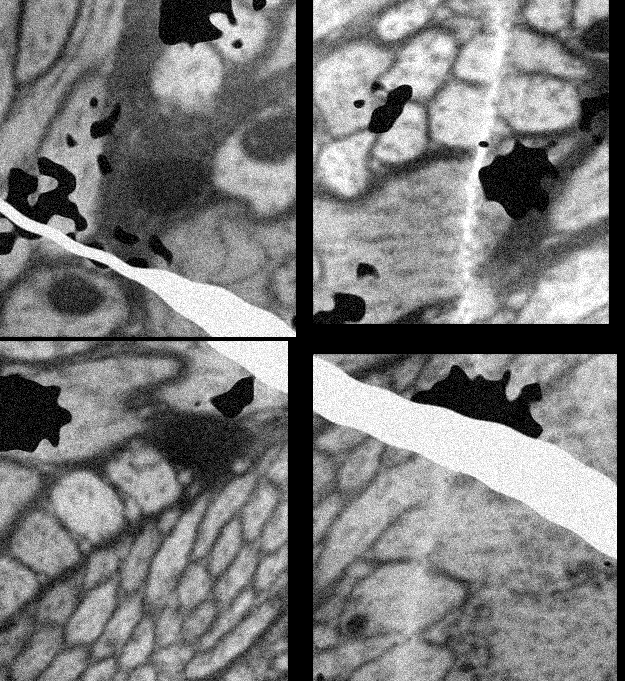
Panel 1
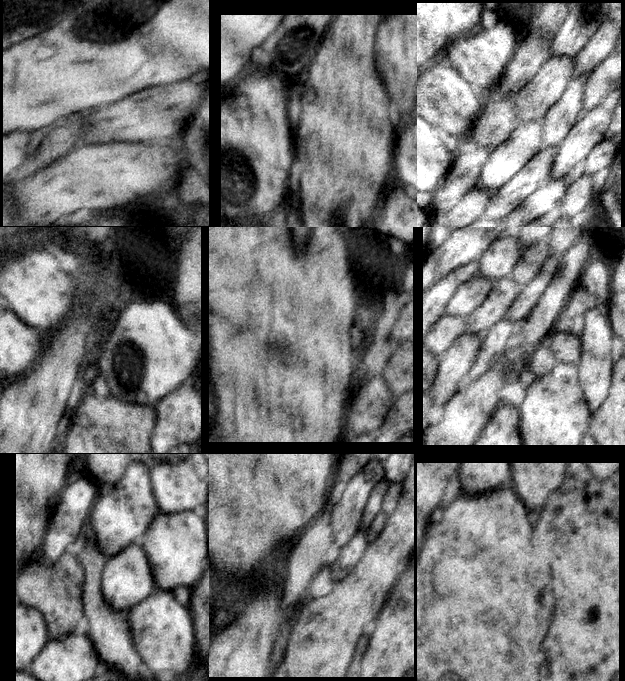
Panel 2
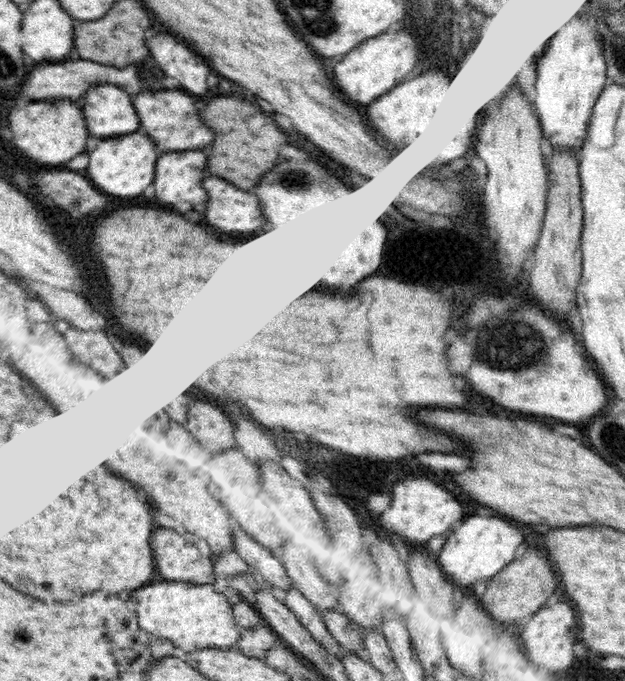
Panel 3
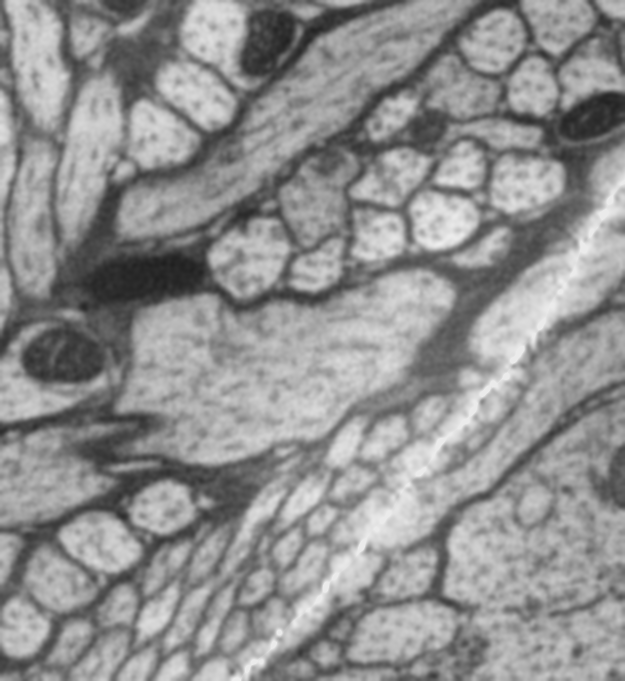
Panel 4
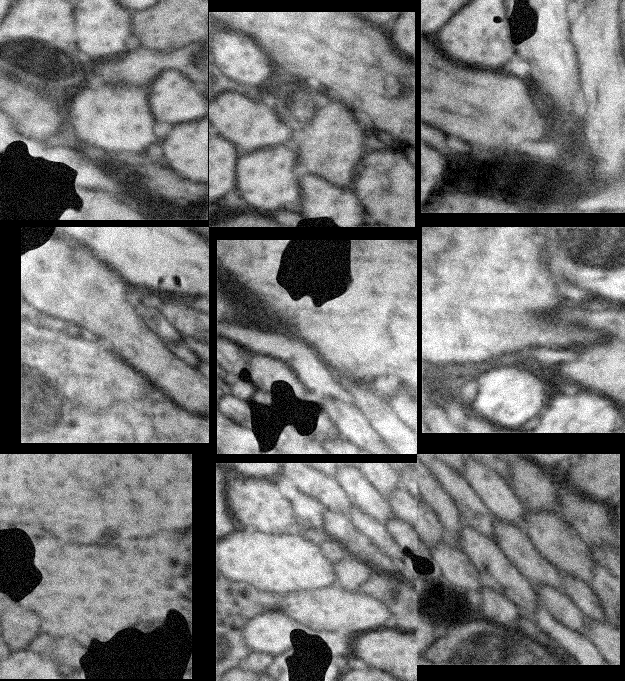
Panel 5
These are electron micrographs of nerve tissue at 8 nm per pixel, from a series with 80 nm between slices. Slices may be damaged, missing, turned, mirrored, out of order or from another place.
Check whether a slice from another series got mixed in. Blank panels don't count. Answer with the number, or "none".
none

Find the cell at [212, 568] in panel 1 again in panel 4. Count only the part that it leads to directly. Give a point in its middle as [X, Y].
[283, 552]

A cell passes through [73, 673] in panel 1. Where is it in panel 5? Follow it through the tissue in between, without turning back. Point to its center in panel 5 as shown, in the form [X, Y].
[515, 543]

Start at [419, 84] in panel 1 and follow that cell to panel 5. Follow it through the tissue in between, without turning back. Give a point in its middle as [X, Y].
[249, 124]

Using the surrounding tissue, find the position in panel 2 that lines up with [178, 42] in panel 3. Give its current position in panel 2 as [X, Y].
[43, 519]

